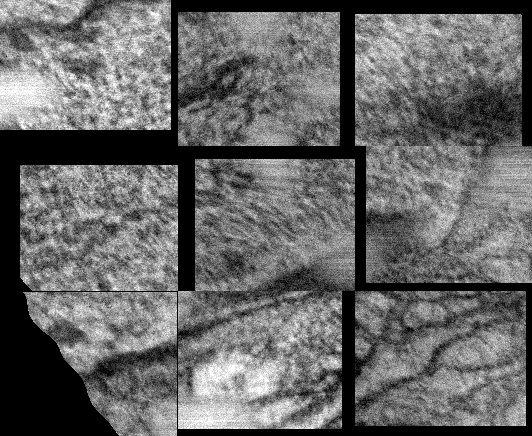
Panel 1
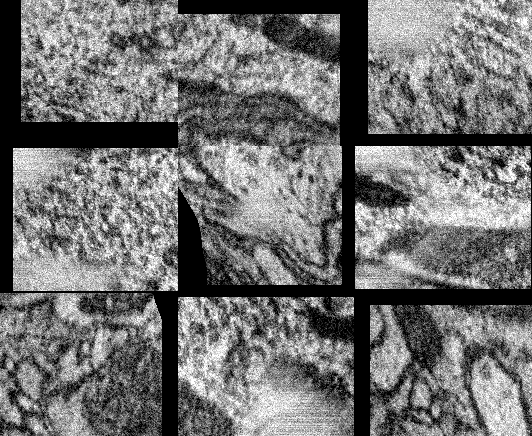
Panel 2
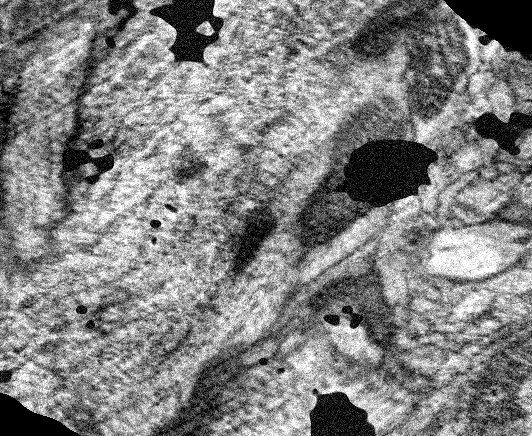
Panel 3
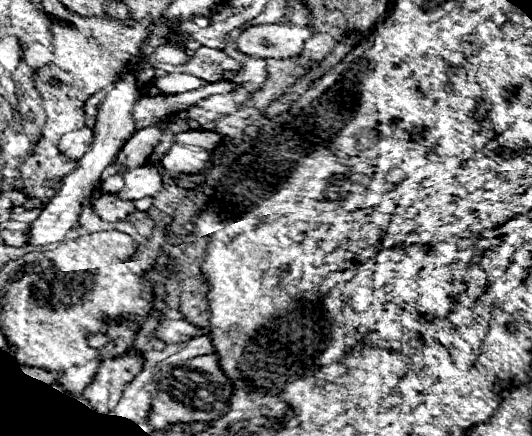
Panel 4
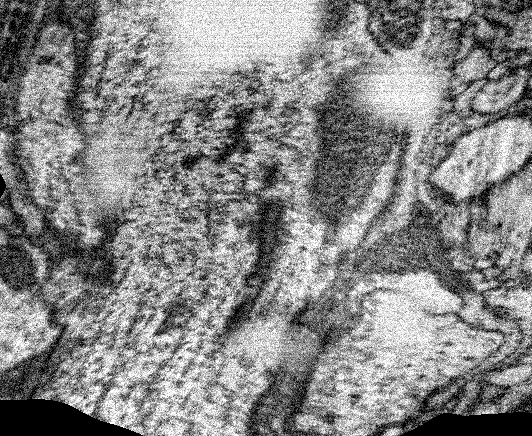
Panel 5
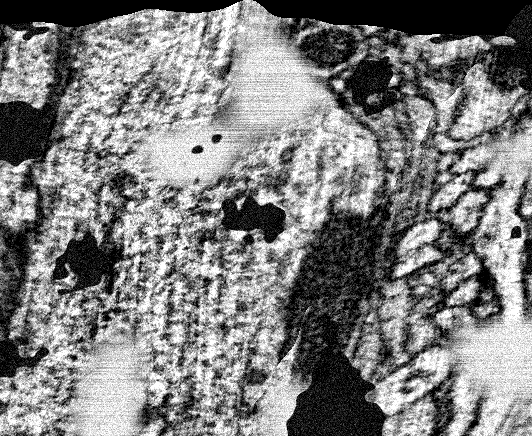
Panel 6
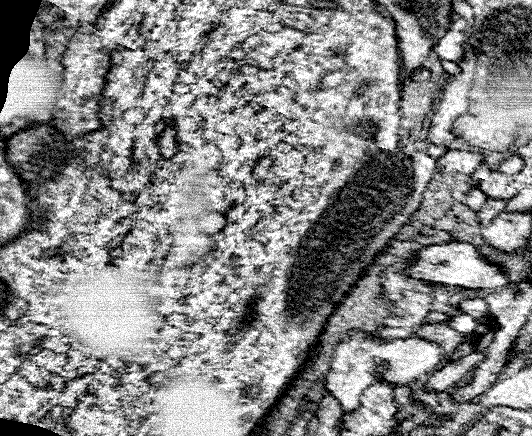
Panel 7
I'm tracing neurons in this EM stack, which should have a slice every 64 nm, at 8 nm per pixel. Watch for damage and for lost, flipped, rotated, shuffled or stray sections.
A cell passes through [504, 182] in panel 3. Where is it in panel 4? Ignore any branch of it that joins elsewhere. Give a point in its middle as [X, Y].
[136, 150]

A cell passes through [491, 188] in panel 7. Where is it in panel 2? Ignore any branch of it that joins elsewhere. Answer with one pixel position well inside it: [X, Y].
[30, 379]

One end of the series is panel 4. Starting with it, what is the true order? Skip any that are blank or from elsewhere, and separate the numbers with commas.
4, 6, 1, 7, 2, 5, 3

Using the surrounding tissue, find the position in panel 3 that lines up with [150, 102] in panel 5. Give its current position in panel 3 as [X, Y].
[161, 98]

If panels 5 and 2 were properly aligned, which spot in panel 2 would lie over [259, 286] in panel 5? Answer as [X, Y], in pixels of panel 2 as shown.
[319, 45]

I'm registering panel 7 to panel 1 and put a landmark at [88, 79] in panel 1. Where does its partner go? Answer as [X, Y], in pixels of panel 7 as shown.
[69, 258]

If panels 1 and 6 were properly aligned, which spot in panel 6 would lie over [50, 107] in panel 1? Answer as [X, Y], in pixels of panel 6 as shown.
[63, 425]

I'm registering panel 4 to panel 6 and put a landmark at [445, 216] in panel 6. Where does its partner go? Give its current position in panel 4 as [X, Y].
[145, 165]

